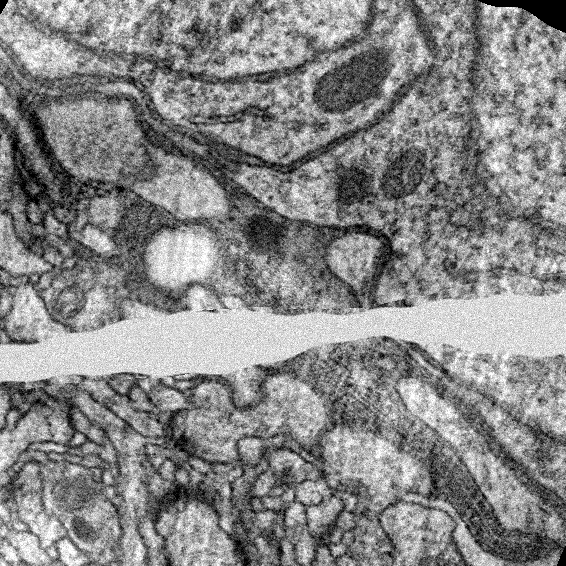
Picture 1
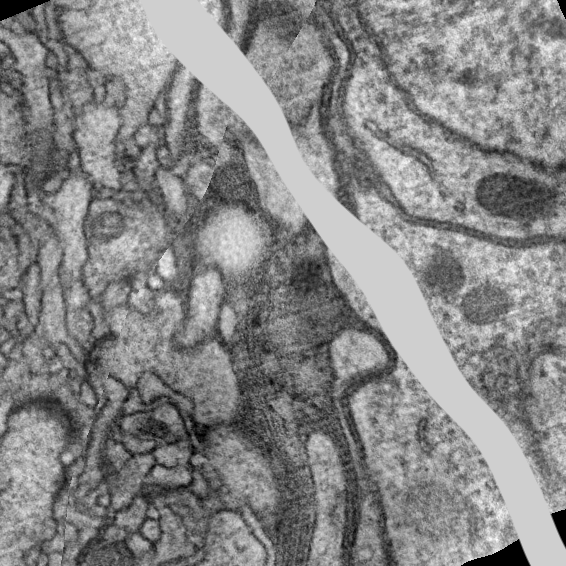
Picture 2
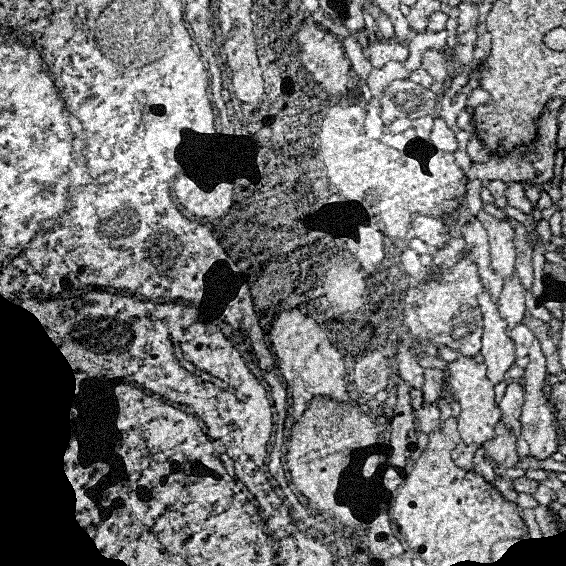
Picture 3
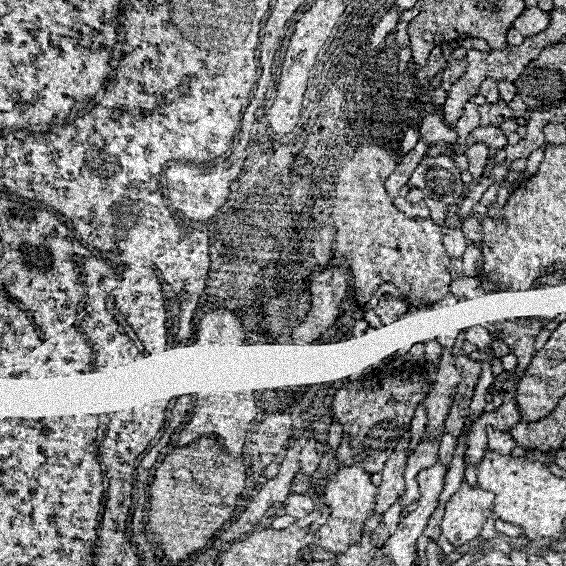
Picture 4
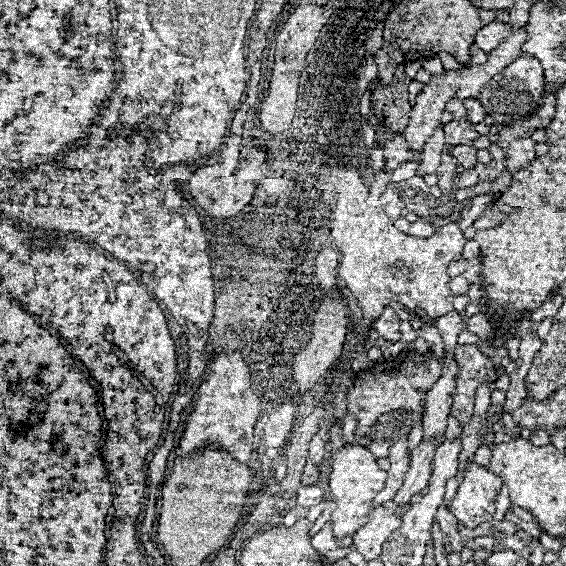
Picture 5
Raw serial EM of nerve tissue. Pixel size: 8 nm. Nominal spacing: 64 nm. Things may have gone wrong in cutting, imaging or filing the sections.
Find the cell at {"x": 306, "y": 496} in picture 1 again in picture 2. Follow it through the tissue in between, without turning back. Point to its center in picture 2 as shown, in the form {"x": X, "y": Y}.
{"x": 170, "y": 455}

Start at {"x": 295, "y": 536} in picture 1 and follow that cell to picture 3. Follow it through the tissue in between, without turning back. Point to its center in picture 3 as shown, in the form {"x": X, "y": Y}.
{"x": 438, "y": 20}

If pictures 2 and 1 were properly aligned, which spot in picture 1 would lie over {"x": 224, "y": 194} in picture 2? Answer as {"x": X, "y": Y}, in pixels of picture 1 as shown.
{"x": 144, "y": 234}

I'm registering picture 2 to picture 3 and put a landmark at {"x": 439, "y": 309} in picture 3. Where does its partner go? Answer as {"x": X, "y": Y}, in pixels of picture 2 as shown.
{"x": 131, "y": 243}

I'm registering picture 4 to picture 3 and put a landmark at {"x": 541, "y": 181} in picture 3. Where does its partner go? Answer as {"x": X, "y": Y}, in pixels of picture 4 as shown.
{"x": 515, "y": 347}

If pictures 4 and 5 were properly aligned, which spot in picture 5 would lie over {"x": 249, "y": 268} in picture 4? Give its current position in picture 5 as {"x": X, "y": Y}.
{"x": 251, "y": 294}

